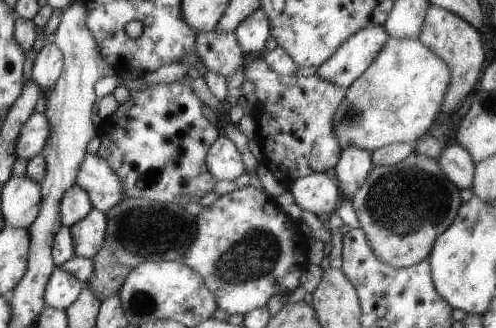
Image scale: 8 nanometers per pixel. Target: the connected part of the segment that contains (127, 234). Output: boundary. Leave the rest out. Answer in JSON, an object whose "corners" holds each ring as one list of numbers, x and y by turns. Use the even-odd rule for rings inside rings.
{"corners":[[126,196,107,213,108,226,105,243,93,258,94,272,87,282,101,300,118,293,126,277,147,260,182,262,198,234,197,217,179,204,154,202]]}

